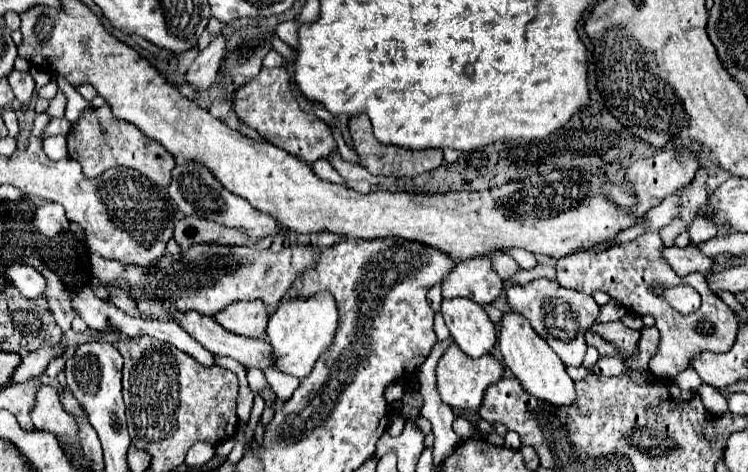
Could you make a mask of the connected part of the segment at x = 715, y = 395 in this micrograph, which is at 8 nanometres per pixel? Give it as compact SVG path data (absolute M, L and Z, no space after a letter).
M704 383L704 385L698 389L698 393L700 393L700 397L702 397L704 407L706 407L712 415L722 415L722 413L728 411L726 397L724 397L722 393L718 393L714 387L710 387L710 385Z

